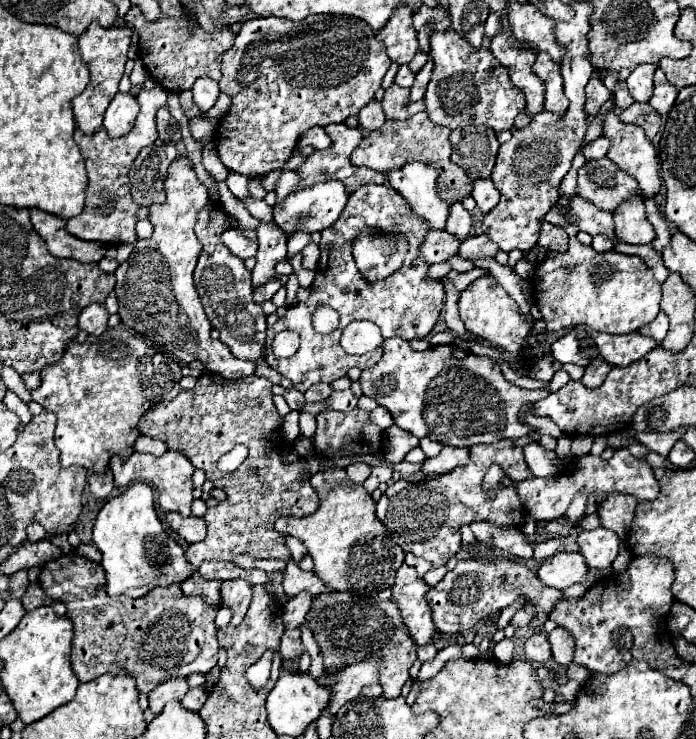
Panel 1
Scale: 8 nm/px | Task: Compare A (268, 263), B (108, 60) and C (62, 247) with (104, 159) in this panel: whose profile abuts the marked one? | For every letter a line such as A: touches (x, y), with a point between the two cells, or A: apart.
A: apart
B: touches (85, 132)
C: touches (83, 239)

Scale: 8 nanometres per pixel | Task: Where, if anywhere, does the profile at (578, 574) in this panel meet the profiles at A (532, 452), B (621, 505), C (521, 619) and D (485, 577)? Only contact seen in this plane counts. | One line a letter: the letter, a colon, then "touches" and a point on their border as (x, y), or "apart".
A: apart
B: apart
C: apart
D: touches (545, 583)

